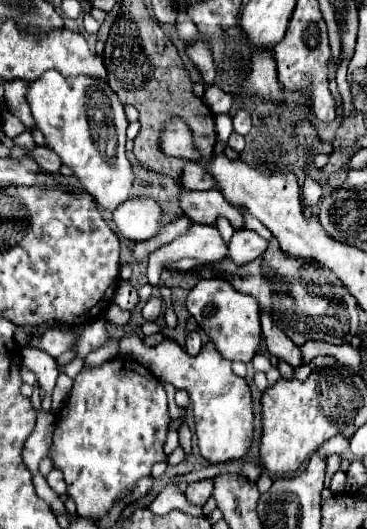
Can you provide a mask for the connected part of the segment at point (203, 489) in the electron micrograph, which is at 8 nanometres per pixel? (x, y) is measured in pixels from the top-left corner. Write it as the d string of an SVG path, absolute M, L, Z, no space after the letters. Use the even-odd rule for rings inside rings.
M192 483L188 485L186 495L194 505L204 505L212 497L212 489L214 489L214 483Z

